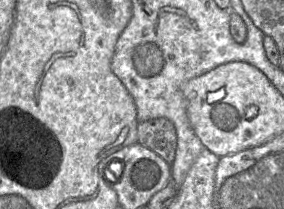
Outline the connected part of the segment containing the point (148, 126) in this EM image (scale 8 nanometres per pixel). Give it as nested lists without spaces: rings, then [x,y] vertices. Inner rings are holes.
[[[159,117],[138,122],[138,143],[161,156],[172,164],[177,149],[177,133],[174,124],[167,118]]]

